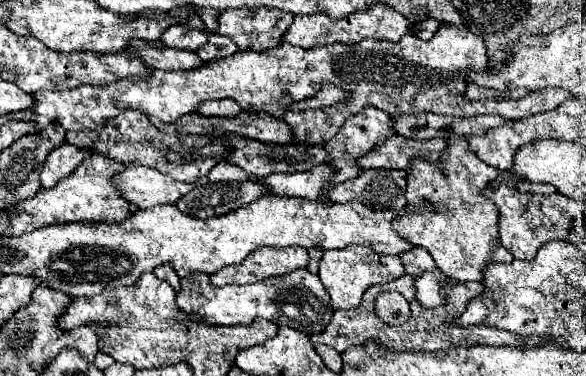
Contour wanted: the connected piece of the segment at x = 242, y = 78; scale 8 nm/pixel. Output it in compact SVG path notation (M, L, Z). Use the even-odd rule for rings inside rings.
M442 26L436 32L436 36L428 42L420 40L418 36L406 34L398 42L366 38L366 40L360 40L356 44L316 46L312 50L294 48L292 44L280 44L280 46L276 46L272 50L264 50L264 52L246 50L246 52L238 52L230 58L220 58L220 60L214 60L214 62L206 62L204 68L194 68L192 72L188 72L188 70L176 70L176 72L154 70L150 80L128 78L128 80L120 80L118 84L110 84L110 86L104 86L104 88L80 86L80 88L64 90L64 92L56 92L56 90L36 92L36 94L32 94L32 96L36 96L36 104L32 104L32 108L22 112L22 122L34 122L36 132L42 132L52 122L58 122L66 130L100 130L108 124L108 120L116 118L122 110L138 110L146 116L156 116L158 120L170 124L170 122L176 122L180 116L194 112L196 106L200 106L206 100L232 98L240 104L242 110L266 112L266 114L272 114L272 116L280 116L282 120L286 120L290 124L292 132L296 132L300 142L324 144L324 142L328 142L336 136L336 132L342 128L346 118L358 114L366 106L380 108L386 114L390 114L392 118L402 116L402 114L434 112L434 114L448 114L448 116L456 116L456 118L468 118L468 116L476 116L476 114L500 114L500 116L508 116L510 120L516 120L516 118L528 118L532 114L548 112L548 110L560 106L564 100L568 100L568 94L562 88L544 88L544 90L528 92L520 100L466 102L464 90L466 90L468 84L464 84L464 80L460 80L460 68L484 68L486 62L488 60L486 60L484 40L476 34L472 34L468 28L458 28L458 26ZM322 82L332 82L338 88L344 88L346 92L352 92L352 96L348 100L344 100L336 106L324 108L324 110L308 110L308 112L298 112L298 114L288 110L292 102L314 96Z

